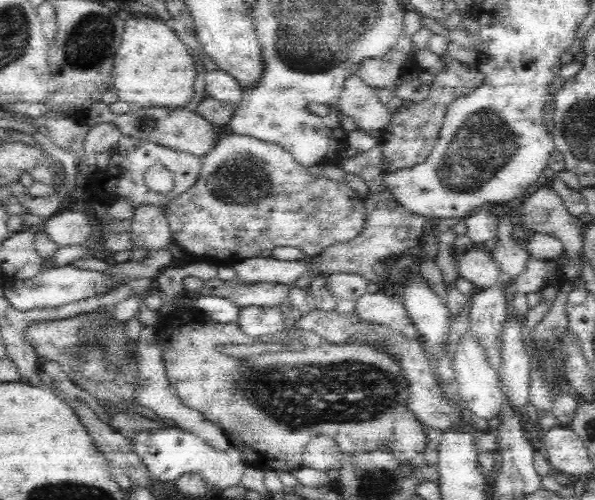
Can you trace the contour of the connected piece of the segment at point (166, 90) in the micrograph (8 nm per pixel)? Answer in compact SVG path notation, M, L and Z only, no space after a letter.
M158 17L126 19L124 28L112 68L112 88L118 100L129 107L186 107L193 98L195 61L177 33Z

